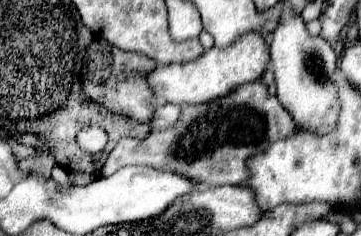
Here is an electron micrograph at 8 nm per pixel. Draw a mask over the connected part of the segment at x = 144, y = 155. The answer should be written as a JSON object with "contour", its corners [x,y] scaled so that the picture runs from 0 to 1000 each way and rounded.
{"contour":[[[723,343],[706,352],[684,352],[668,360],[657,386],[634,394],[629,411],[596,419],[584,436],[562,436],[562,445],[507,445],[501,453],[501,504],[463,555],[435,555],[424,547],[418,572],[407,589],[335,589],[324,606],[324,623],[302,648],[302,674],[291,691],[291,742],[313,742],[324,716],[346,708],[346,699],[413,699],[446,725],[490,725],[507,733],[529,758],[546,758],[557,784],[668,784],[690,758],[690,716],[684,716],[684,682],[712,657],[729,648],[751,606],[773,597],[778,581],[795,589],[812,572],[817,530],[801,479],[789,479],[789,462],[778,453],[778,436],[767,428],[767,411],[751,411],[734,377],[734,360]]]}

